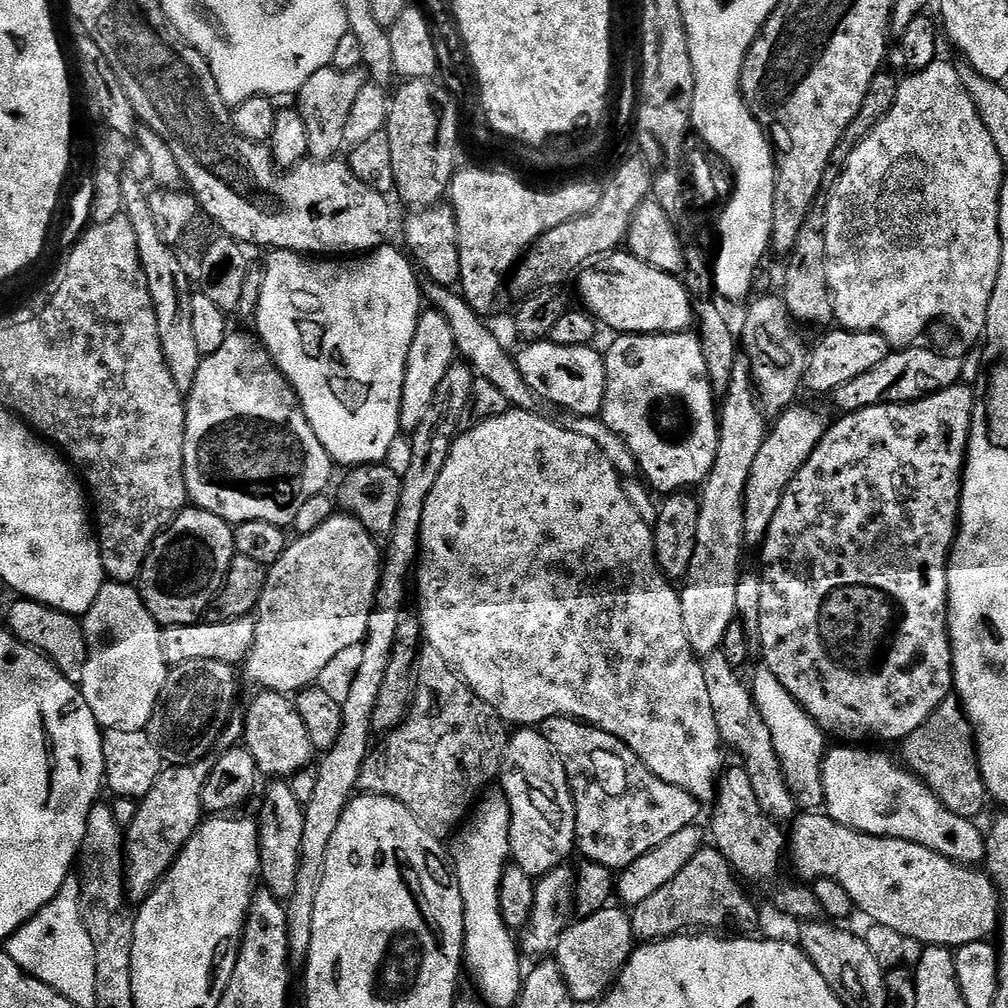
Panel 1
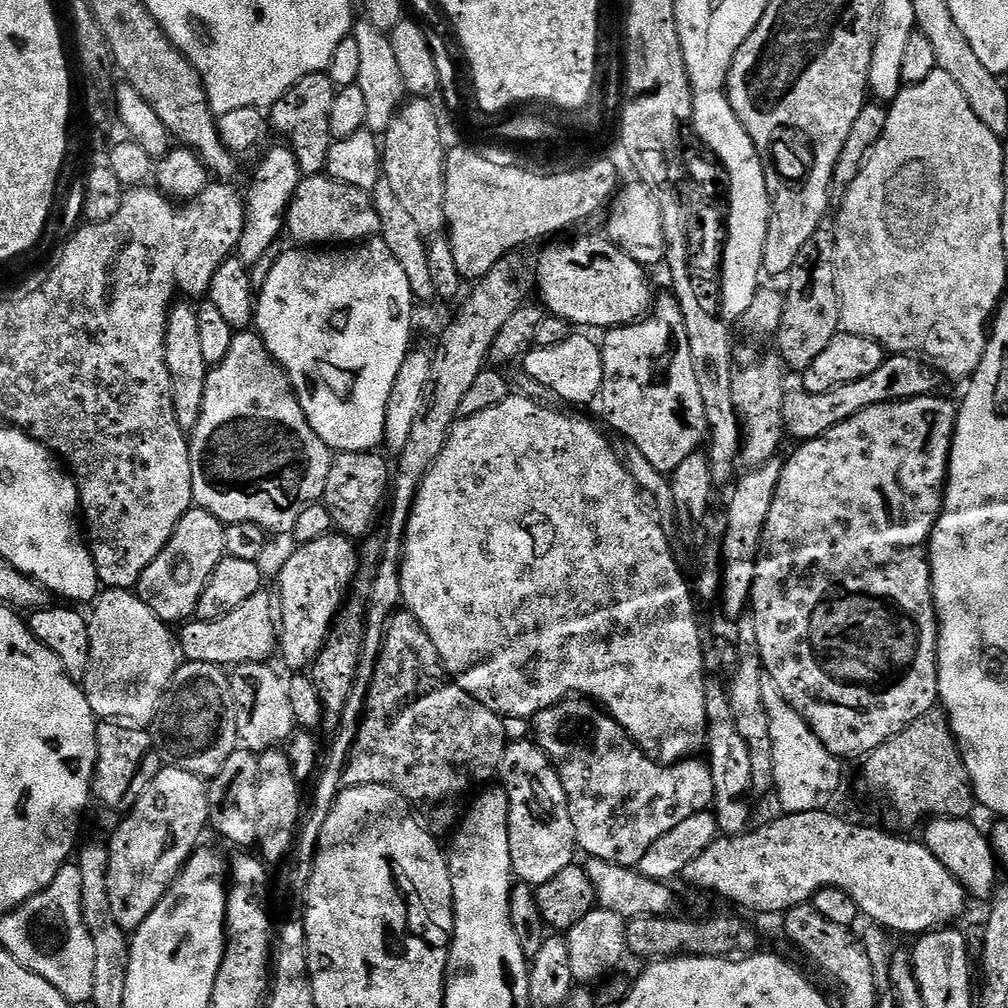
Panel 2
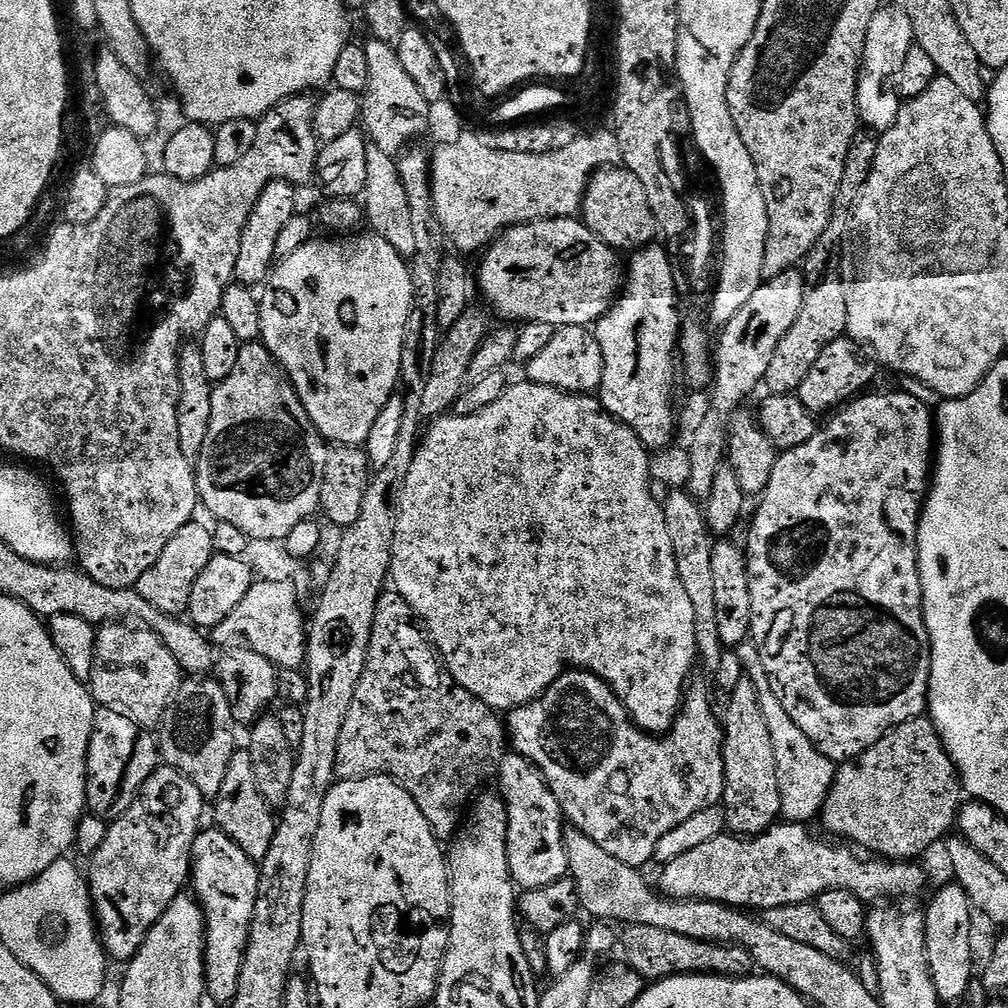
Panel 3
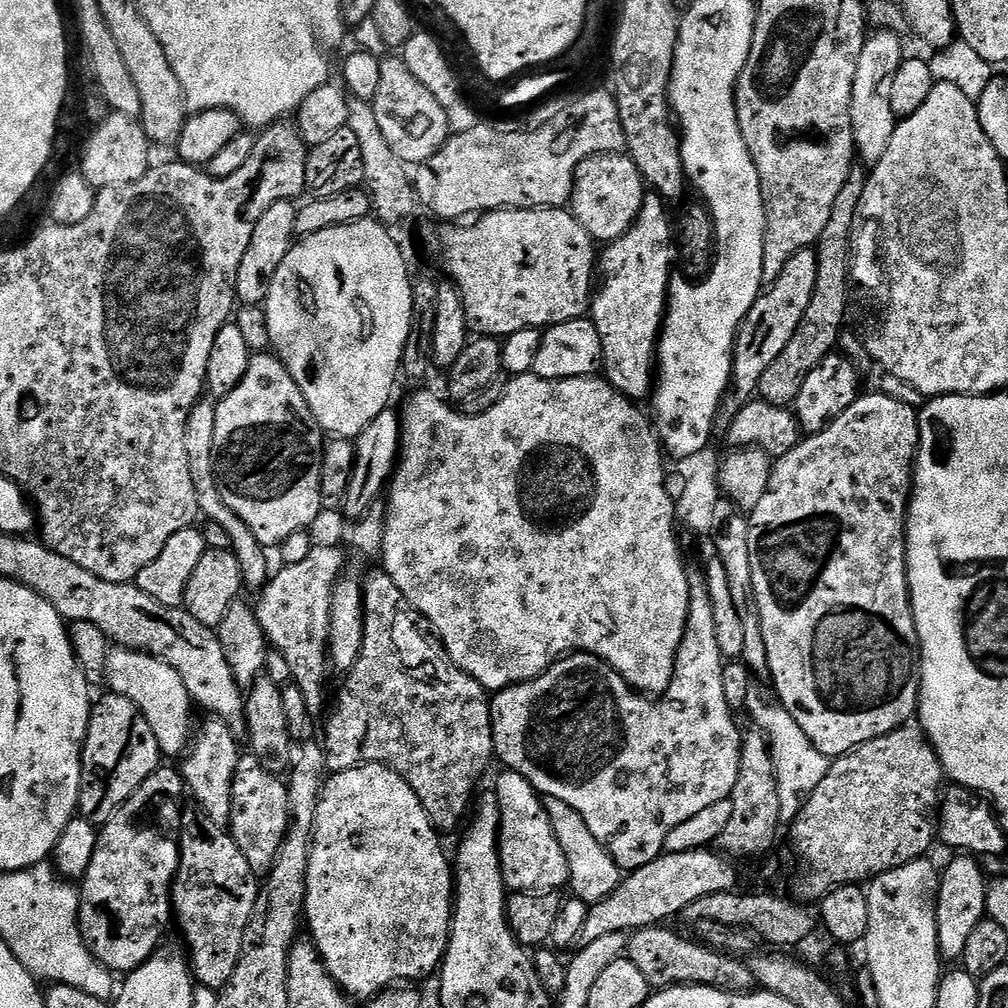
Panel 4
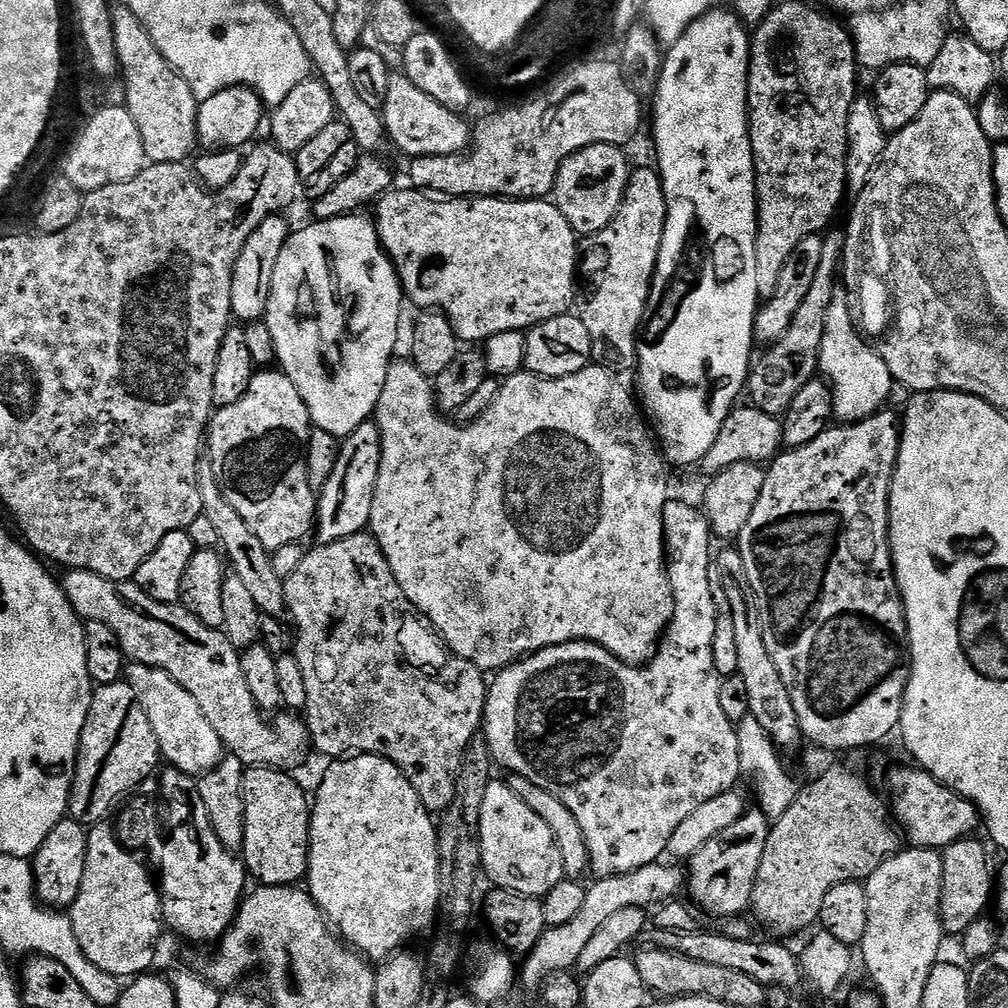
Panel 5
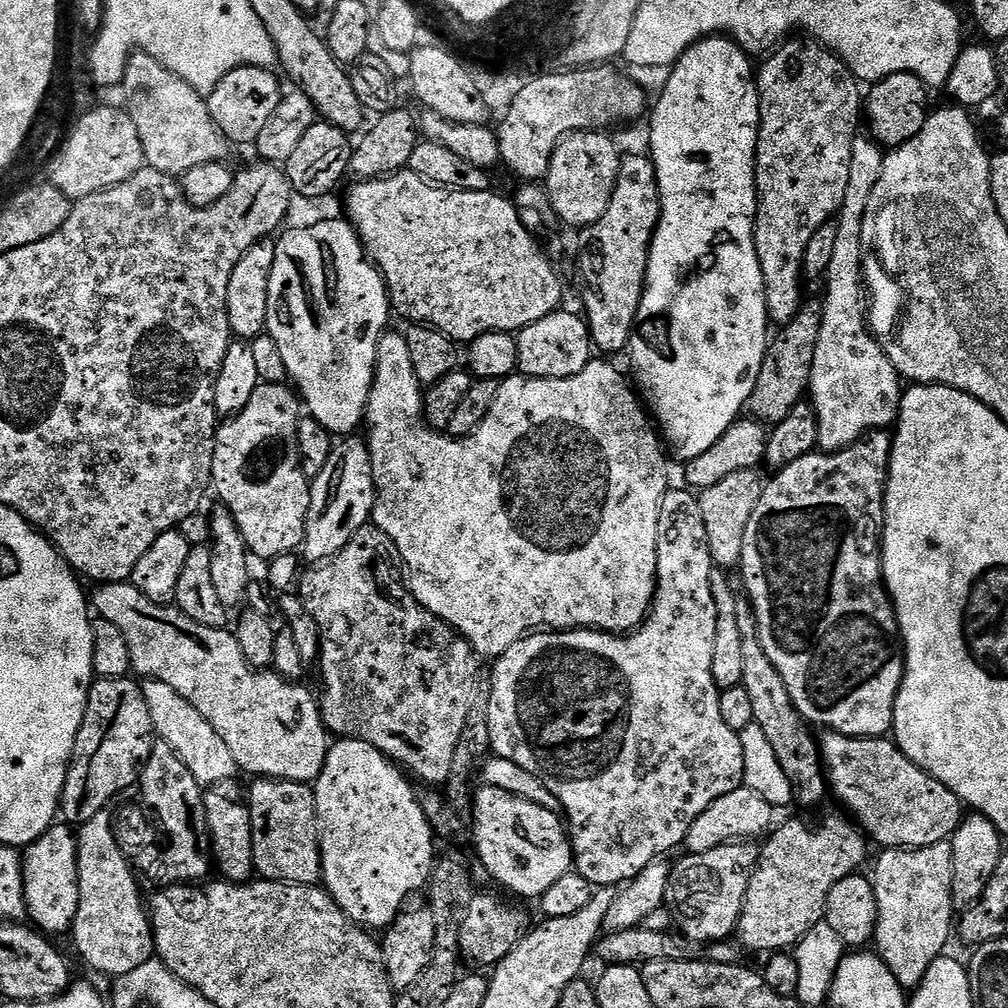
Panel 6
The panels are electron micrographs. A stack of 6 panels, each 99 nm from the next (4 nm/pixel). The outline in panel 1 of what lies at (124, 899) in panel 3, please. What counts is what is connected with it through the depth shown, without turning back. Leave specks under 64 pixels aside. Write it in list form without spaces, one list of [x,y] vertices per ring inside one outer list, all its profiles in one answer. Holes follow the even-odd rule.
[[[207,759],[193,764],[165,767],[158,782],[139,801],[134,822],[124,832],[124,890],[132,902],[143,902],[169,872],[181,850],[202,823],[202,790],[210,778],[212,764]]]

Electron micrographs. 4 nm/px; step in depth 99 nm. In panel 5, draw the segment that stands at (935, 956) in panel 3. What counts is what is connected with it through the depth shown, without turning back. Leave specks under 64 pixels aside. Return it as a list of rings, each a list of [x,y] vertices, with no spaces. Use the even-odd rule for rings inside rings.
[[[965,838],[943,849],[942,898],[940,899],[940,921],[949,937],[959,937],[971,923],[988,912],[994,900],[994,864],[988,861],[985,841]]]

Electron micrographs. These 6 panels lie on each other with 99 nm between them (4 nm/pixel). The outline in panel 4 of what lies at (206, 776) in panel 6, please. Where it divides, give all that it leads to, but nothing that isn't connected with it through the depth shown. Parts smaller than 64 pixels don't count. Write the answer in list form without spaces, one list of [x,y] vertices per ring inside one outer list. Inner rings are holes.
[[[116,646],[108,653],[106,684],[107,687],[112,687],[109,689],[115,695],[130,698],[134,706],[138,706],[146,722],[150,722],[150,730],[154,730],[154,738],[158,738],[158,746],[165,757],[180,758],[185,755],[194,736],[194,724],[192,728],[194,701],[174,666],[150,655],[149,652]]]

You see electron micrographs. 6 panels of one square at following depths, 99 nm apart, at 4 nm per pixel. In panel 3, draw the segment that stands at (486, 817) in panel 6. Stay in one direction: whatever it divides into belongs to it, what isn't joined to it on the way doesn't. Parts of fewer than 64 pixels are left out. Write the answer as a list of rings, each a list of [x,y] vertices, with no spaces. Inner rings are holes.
[[[505,755],[498,773],[498,791],[506,802],[508,811],[508,869],[512,875],[512,883],[517,889],[527,890],[538,886],[550,886],[550,882],[558,882],[568,875],[566,862],[566,846],[564,830],[566,817],[560,809],[560,797],[552,792],[552,786],[544,779],[544,775],[525,756]]]

